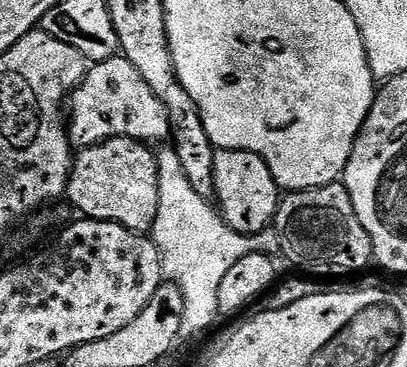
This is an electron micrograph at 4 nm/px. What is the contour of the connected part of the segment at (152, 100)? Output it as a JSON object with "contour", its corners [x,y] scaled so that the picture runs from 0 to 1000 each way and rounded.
{"contour":[[[295,147],[275,153],[270,163],[231,172],[211,193],[209,221],[177,256],[174,302],[165,316],[165,346],[170,390],[189,409],[221,403],[295,371],[349,387],[378,387],[376,381],[405,387],[418,379],[415,305],[400,289],[400,278],[391,278],[381,245],[371,245],[371,234],[361,234],[361,223],[351,223],[342,191],[332,191],[332,180],[322,180],[322,169],[312,169],[312,158]]]}

